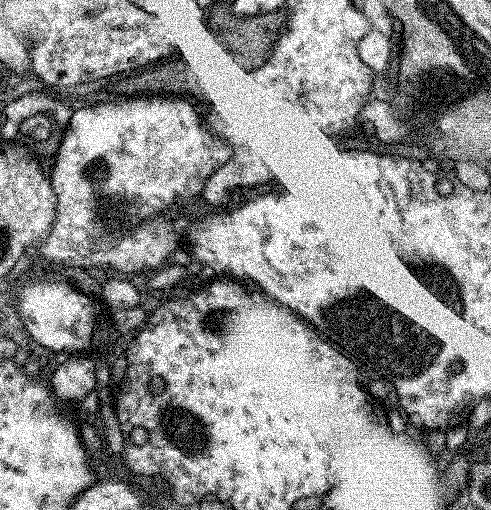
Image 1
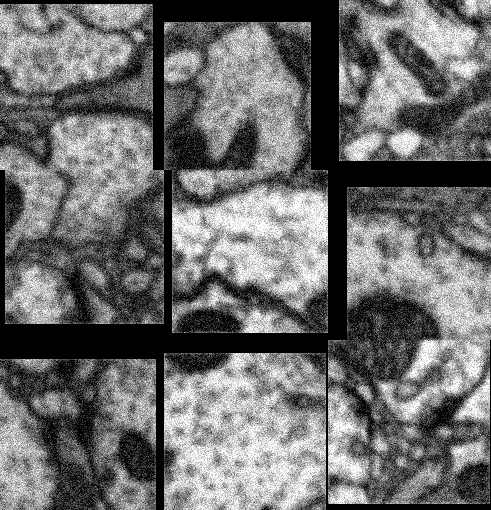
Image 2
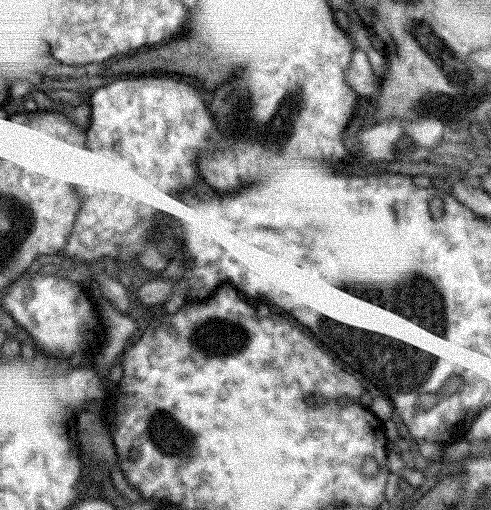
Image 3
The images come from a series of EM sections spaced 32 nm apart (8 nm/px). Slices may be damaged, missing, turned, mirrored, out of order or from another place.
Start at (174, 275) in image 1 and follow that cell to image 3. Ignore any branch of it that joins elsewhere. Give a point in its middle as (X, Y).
(154, 292)

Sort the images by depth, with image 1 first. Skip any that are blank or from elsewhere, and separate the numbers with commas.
1, 3, 2

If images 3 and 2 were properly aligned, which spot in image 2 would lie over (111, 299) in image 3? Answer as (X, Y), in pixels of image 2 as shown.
(96, 287)

